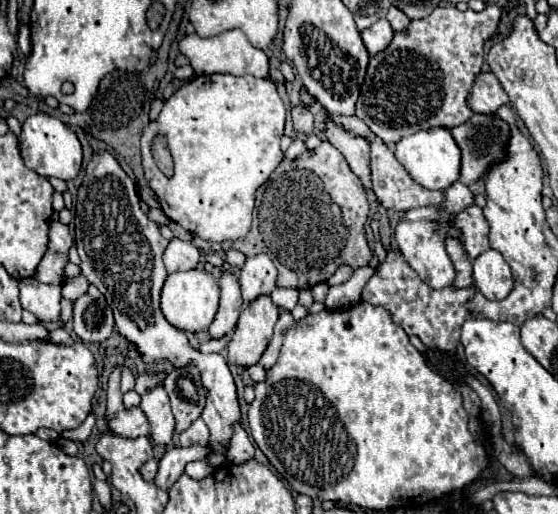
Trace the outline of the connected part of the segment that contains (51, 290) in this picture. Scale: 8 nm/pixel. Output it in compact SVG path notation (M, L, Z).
M21 279L21 305L25 311L31 311L41 323L59 321L61 311L61 285L47 285L37 279Z

